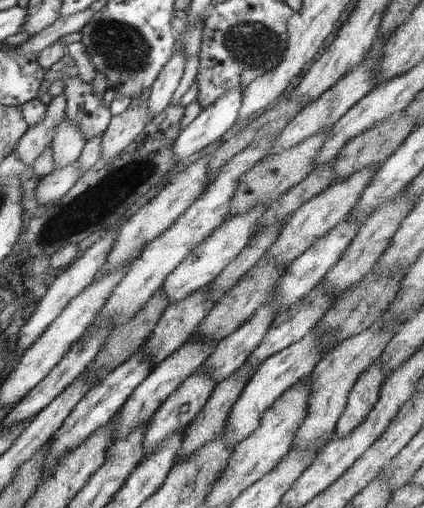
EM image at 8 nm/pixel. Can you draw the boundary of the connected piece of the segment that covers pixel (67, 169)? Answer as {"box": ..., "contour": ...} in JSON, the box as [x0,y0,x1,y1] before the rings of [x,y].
{"box":[35,160,81,203],"contour":[[[76,160],[41,177],[35,188],[35,197],[38,203],[52,203],[61,199],[72,188],[72,185],[77,183],[81,173],[78,160]]]}

